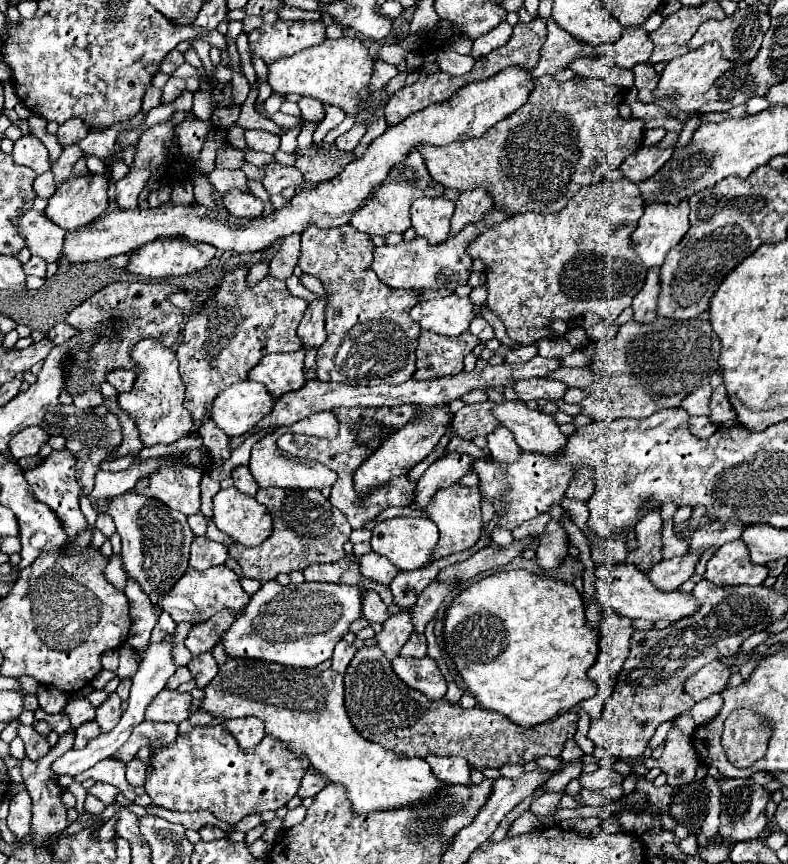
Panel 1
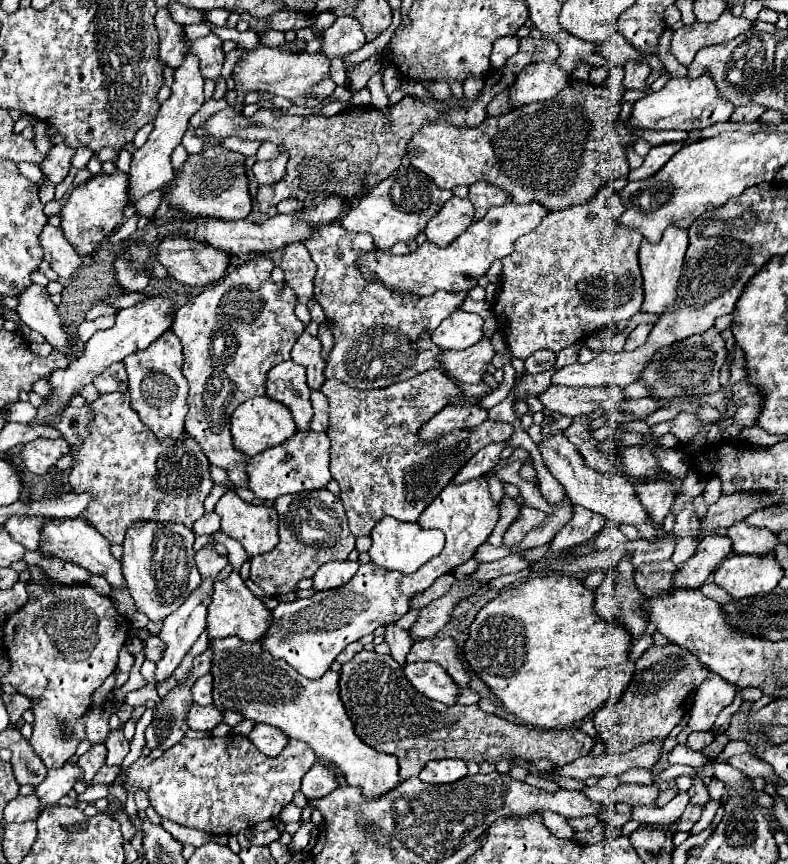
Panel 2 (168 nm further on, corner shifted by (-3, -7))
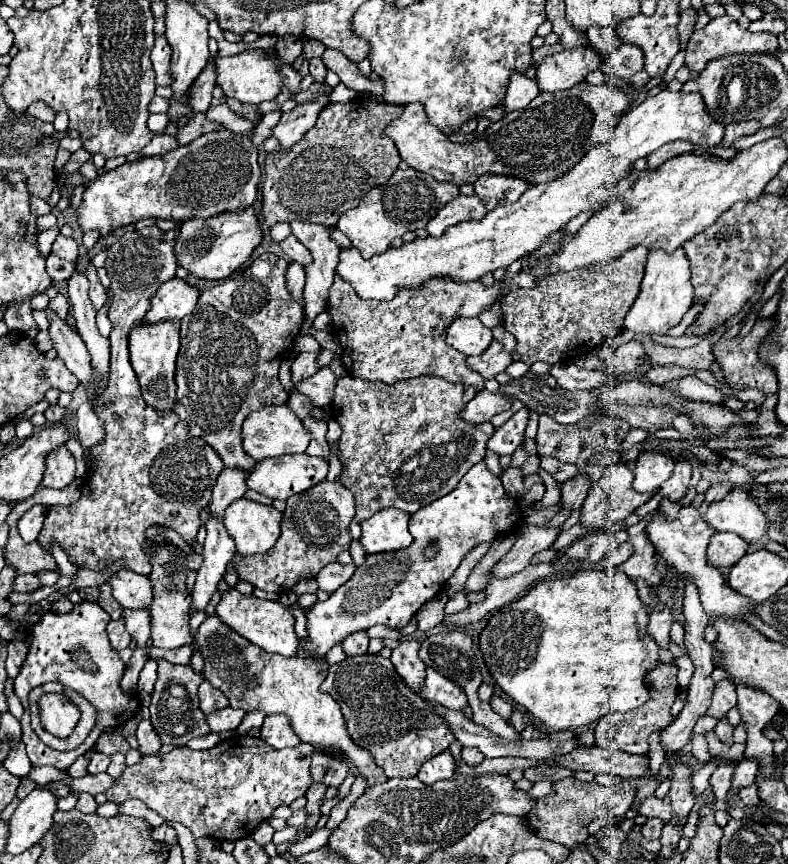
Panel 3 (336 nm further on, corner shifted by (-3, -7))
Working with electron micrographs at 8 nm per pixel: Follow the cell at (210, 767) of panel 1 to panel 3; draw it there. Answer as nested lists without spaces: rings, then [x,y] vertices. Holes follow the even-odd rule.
[[[241,735],[225,739],[205,751],[175,747],[165,755],[145,755],[139,763],[129,765],[105,795],[115,803],[141,799],[165,821],[183,823],[195,839],[213,837],[219,841],[237,841],[251,835],[279,805],[291,805],[291,801],[305,795],[313,783],[309,777],[313,751],[315,747],[309,743],[277,751],[259,737]]]

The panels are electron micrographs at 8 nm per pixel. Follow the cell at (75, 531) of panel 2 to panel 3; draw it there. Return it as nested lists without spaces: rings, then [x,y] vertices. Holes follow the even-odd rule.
[[[127,569],[113,573],[109,585],[113,589],[113,597],[125,609],[145,609],[149,605],[149,599],[153,597],[149,579],[145,575],[137,575]]]

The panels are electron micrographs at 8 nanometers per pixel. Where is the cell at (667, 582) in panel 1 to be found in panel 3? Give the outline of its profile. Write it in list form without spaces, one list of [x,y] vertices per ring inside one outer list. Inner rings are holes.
[[[715,533],[709,539],[707,547],[707,563],[715,569],[729,569],[733,563],[737,563],[747,553],[749,543],[739,539],[733,533]]]

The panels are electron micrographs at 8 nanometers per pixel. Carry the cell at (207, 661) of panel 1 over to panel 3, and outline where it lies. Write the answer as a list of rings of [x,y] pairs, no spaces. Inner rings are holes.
[[[203,681],[199,685],[199,701],[201,701],[201,711],[203,713],[209,713],[209,711],[215,711],[215,709],[221,709],[221,707],[227,707],[227,699],[221,691],[217,691],[215,687],[211,687],[209,681]]]

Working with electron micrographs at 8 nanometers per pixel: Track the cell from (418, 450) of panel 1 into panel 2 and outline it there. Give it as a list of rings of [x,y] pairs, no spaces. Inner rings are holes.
[[[479,403],[473,405],[447,405],[441,413],[437,413],[429,423],[421,429],[421,439],[433,441],[441,433],[449,433],[453,429],[471,429],[481,425],[489,417],[487,409],[479,407]]]

